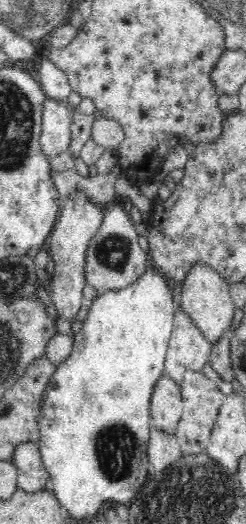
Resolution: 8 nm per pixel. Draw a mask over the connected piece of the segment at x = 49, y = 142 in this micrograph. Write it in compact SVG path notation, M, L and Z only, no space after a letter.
M46 97L41 114L41 149L54 158L68 150L71 141L72 109L66 101Z

